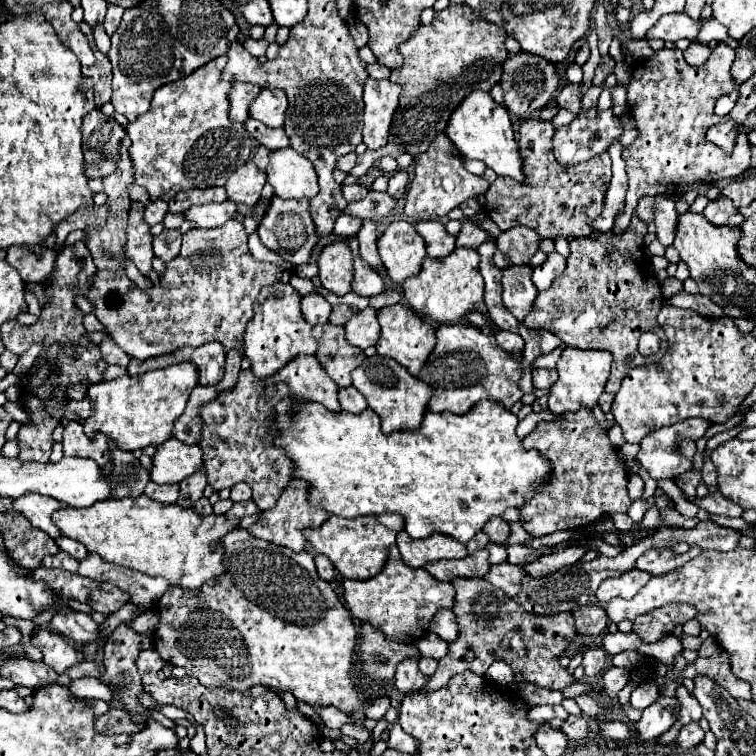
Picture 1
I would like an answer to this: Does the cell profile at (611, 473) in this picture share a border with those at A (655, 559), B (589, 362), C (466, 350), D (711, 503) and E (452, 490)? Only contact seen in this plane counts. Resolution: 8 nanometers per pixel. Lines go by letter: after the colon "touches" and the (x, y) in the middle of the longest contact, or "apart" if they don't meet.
A: apart
B: touches (578, 411)
C: apart
D: apart
E: touches (552, 470)

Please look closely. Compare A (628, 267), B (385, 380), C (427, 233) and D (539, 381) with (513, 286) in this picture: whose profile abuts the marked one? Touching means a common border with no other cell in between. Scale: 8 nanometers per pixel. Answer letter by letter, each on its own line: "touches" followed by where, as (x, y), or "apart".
A: touches (532, 307)
B: apart
C: apart
D: apart

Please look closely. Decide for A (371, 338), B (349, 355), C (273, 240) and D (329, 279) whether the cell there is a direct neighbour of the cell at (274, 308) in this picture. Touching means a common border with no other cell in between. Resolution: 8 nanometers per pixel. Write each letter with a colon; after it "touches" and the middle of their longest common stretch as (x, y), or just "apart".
A: apart
B: touches (315, 339)
C: apart
D: apart

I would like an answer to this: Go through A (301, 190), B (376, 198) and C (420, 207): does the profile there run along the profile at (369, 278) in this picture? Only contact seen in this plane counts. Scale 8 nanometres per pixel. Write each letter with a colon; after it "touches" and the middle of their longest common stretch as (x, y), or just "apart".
A: apart
B: apart
C: apart

